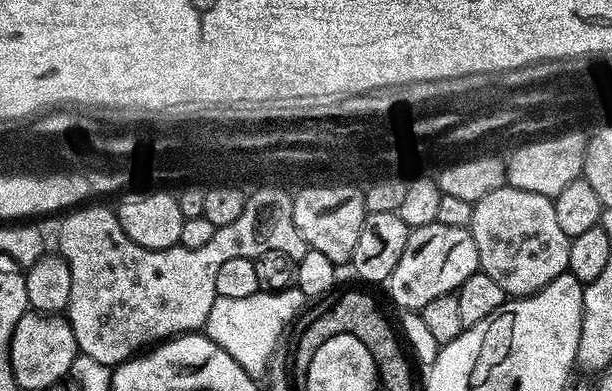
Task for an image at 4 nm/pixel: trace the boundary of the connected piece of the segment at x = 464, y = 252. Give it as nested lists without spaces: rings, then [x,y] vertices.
[[[426,224],[411,229],[405,250],[401,253],[397,266],[393,266],[393,274],[386,281],[385,288],[391,291],[391,300],[399,310],[418,310],[425,306],[425,302],[441,298],[441,294],[458,292],[465,278],[477,271],[477,242],[473,242],[470,228]]]

